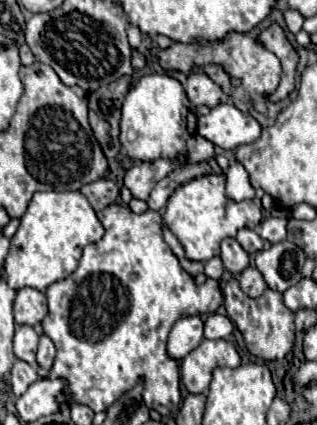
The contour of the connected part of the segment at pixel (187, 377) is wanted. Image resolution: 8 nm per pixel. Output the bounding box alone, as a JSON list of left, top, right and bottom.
[181,340,239,394]

